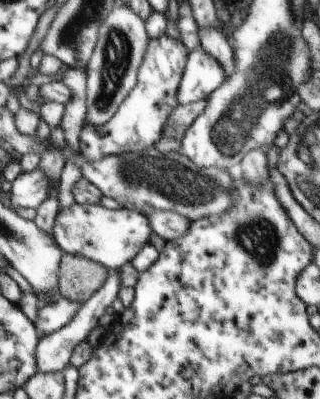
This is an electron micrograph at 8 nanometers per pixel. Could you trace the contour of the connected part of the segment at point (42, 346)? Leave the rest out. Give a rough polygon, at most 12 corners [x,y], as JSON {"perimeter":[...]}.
{"perimeter":[[110,269],[105,284],[58,331],[36,346],[39,373],[70,364],[77,344],[99,326],[122,284]]}

